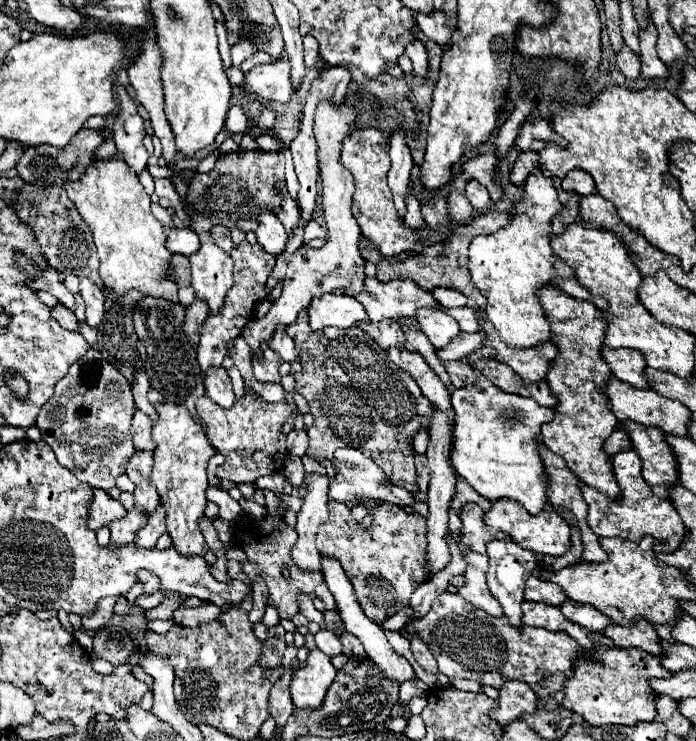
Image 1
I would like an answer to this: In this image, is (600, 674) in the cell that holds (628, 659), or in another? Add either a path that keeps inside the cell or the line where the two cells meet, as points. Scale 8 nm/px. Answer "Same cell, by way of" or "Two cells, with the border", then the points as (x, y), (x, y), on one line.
Same cell, by way of (618, 675)

